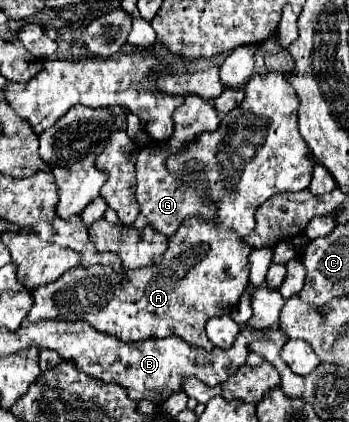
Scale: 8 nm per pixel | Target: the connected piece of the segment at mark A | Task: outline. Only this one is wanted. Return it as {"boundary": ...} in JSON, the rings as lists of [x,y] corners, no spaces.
{"boundary":[[[256,73],[256,75],[252,75],[250,79],[248,79],[248,83],[244,85],[244,93],[246,93],[246,97],[244,97],[244,101],[242,101],[242,105],[238,107],[238,109],[234,109],[234,111],[230,111],[228,115],[224,115],[222,117],[222,121],[220,121],[220,129],[216,129],[214,133],[202,133],[192,145],[188,145],[188,149],[184,149],[182,153],[178,153],[178,155],[172,155],[172,157],[168,157],[168,169],[170,169],[170,173],[174,175],[174,177],[182,177],[182,175],[178,175],[178,171],[180,171],[180,167],[186,163],[186,161],[190,161],[190,159],[196,159],[198,163],[200,163],[200,167],[202,167],[202,181],[204,181],[204,185],[208,187],[208,193],[212,195],[212,199],[214,199],[214,203],[216,203],[216,207],[218,207],[218,225],[214,225],[214,223],[204,223],[202,219],[198,219],[198,217],[188,217],[188,219],[184,219],[184,223],[180,225],[180,229],[168,239],[168,249],[166,249],[166,255],[164,255],[164,259],[162,259],[162,263],[160,265],[154,265],[154,267],[150,267],[150,269],[120,269],[120,271],[116,271],[112,265],[92,265],[92,267],[74,267],[74,269],[70,269],[70,271],[66,271],[58,281],[54,281],[54,285],[42,285],[42,289],[34,289],[34,307],[32,307],[32,311],[30,311],[30,315],[28,315],[28,321],[40,321],[40,319],[56,319],[56,317],[60,317],[60,311],[58,311],[58,307],[78,307],[78,321],[86,321],[86,323],[90,323],[96,331],[100,331],[100,333],[106,333],[106,335],[112,335],[112,337],[118,337],[120,341],[126,341],[126,343],[136,343],[136,341],[146,341],[146,339],[164,339],[164,337],[180,337],[180,339],[184,339],[188,345],[192,345],[192,347],[198,347],[198,349],[206,349],[206,351],[210,351],[210,349],[214,349],[214,345],[212,345],[212,341],[206,337],[206,329],[204,329],[204,325],[206,325],[206,321],[208,319],[212,319],[212,317],[222,317],[222,315],[226,315],[226,313],[230,313],[232,311],[232,307],[234,305],[238,305],[238,301],[240,301],[240,297],[242,297],[242,293],[244,293],[244,289],[246,289],[246,285],[248,285],[248,273],[250,273],[250,263],[248,263],[248,255],[250,255],[250,251],[252,251],[252,247],[250,245],[246,245],[246,243],[242,243],[240,239],[242,237],[246,237],[246,235],[250,235],[250,231],[254,229],[254,225],[256,225],[256,221],[254,221],[254,213],[256,213],[256,209],[266,201],[266,199],[270,199],[272,195],[276,195],[276,193],[282,193],[282,191],[302,191],[302,189],[306,189],[308,185],[310,185],[310,179],[312,179],[312,171],[314,171],[314,159],[310,159],[308,157],[308,145],[302,141],[302,135],[300,135],[300,131],[298,131],[298,97],[296,97],[296,93],[294,93],[294,89],[290,89],[290,83],[288,83],[288,79],[286,79],[286,75],[284,73]]]}

